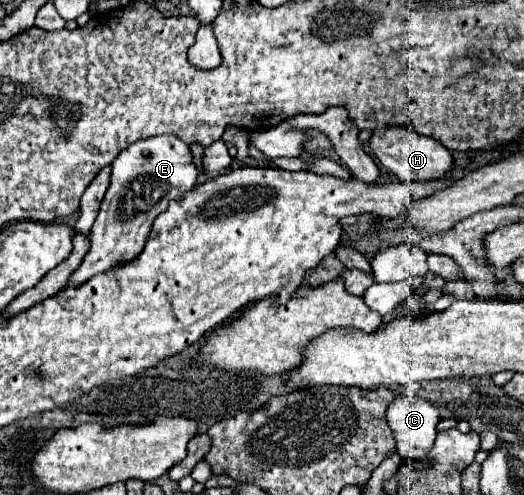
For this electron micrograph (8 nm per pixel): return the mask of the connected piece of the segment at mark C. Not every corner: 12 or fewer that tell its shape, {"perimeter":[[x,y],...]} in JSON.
{"perimeter":[[396,396],[386,410],[402,460],[424,460],[436,438],[438,408]]}

